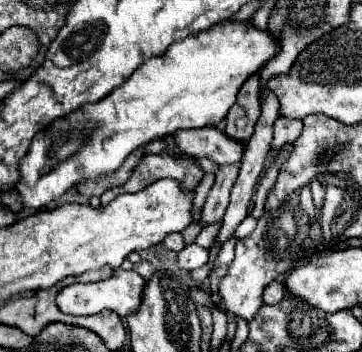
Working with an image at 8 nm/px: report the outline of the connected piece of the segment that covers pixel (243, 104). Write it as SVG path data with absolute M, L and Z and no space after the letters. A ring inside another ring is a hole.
M254 74L242 84L234 106L226 116L226 134L236 140L248 140L260 116L260 76Z

